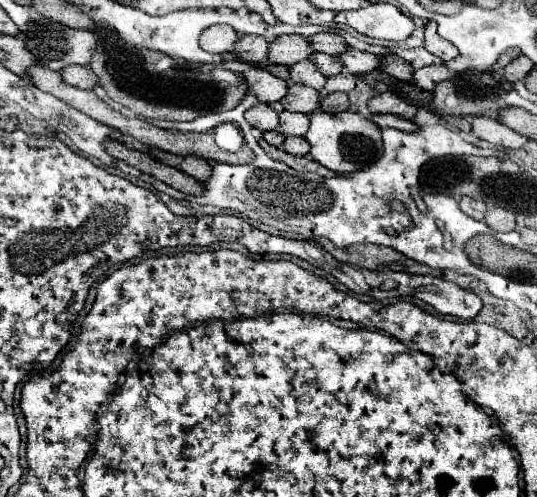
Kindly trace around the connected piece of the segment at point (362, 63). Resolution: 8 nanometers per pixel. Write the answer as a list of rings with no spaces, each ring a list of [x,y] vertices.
[[[346,49],[340,55],[340,61],[348,73],[370,73],[378,67],[380,59],[372,53],[362,53],[356,49]]]

